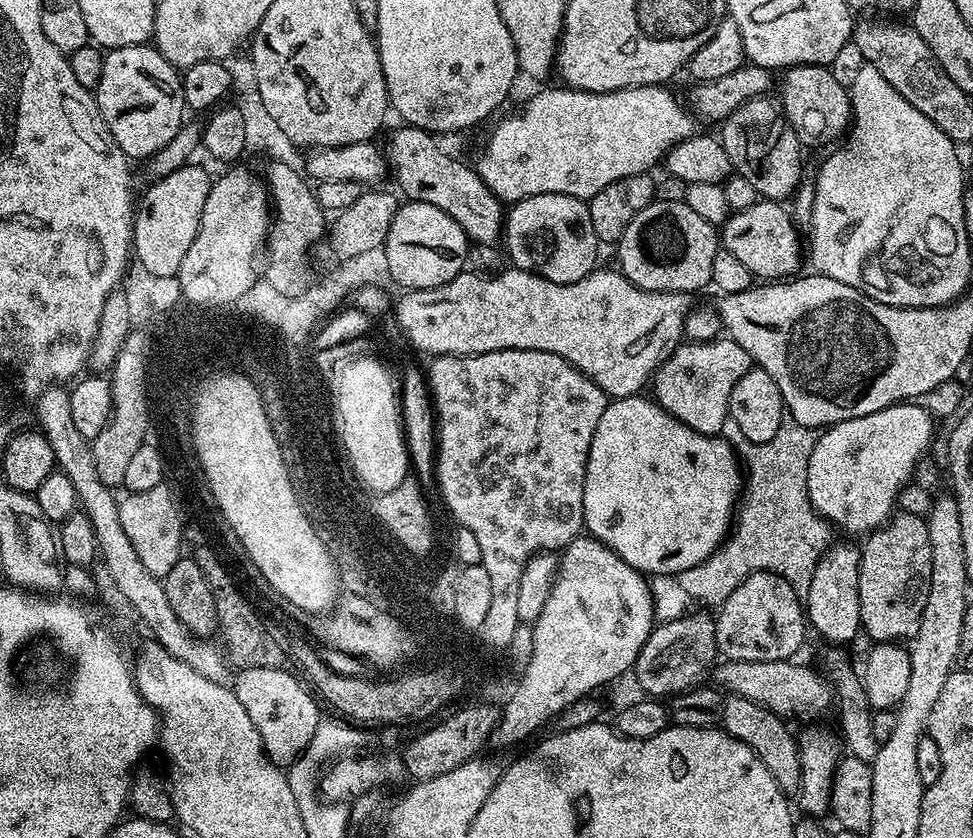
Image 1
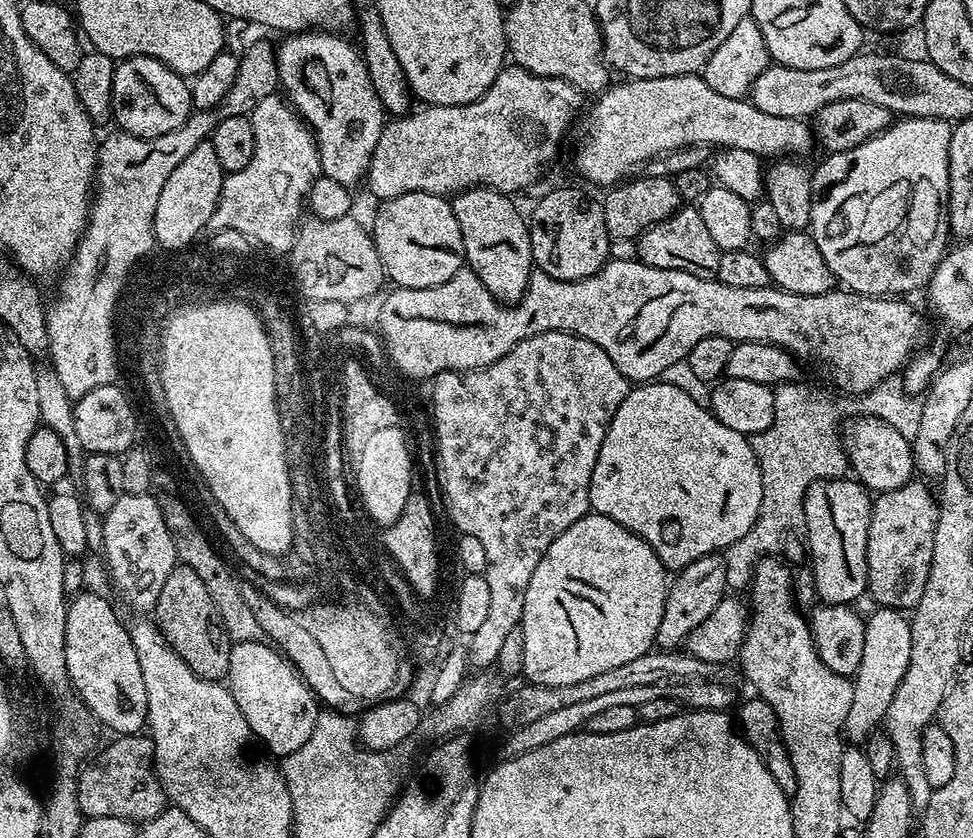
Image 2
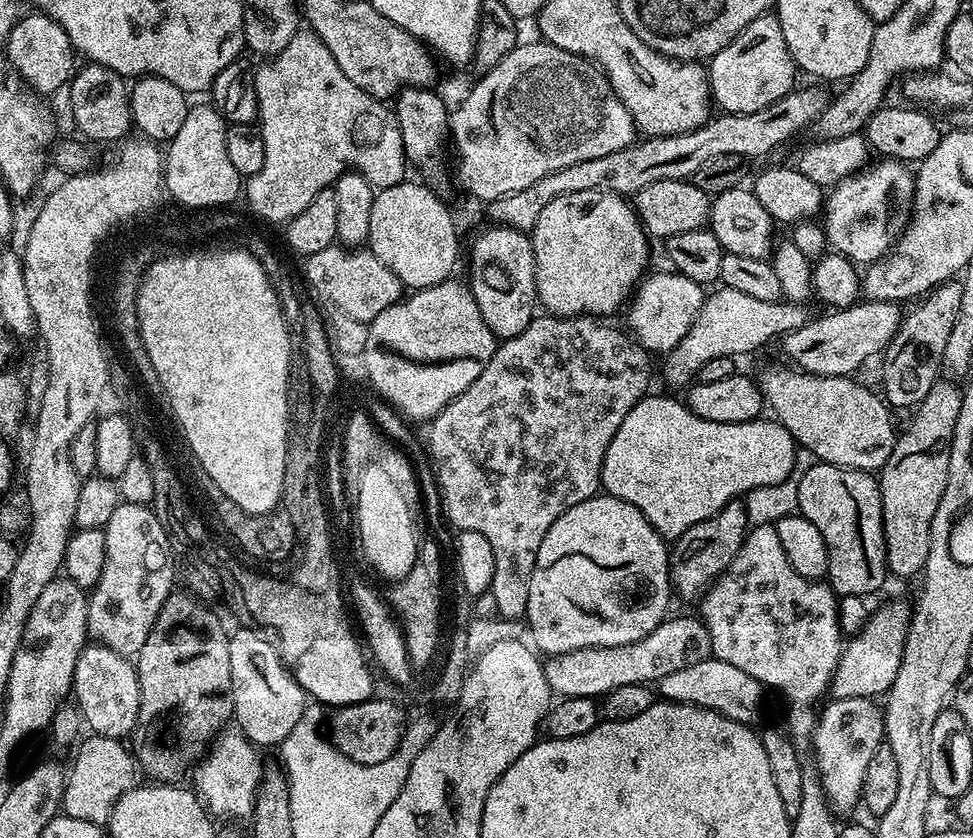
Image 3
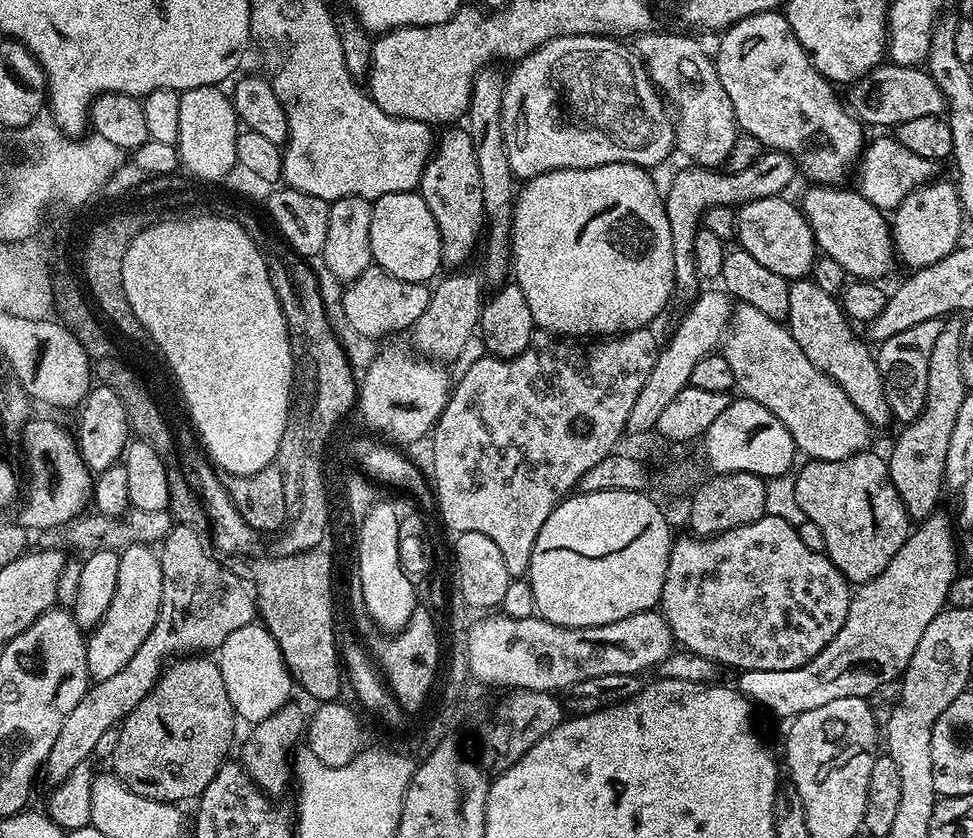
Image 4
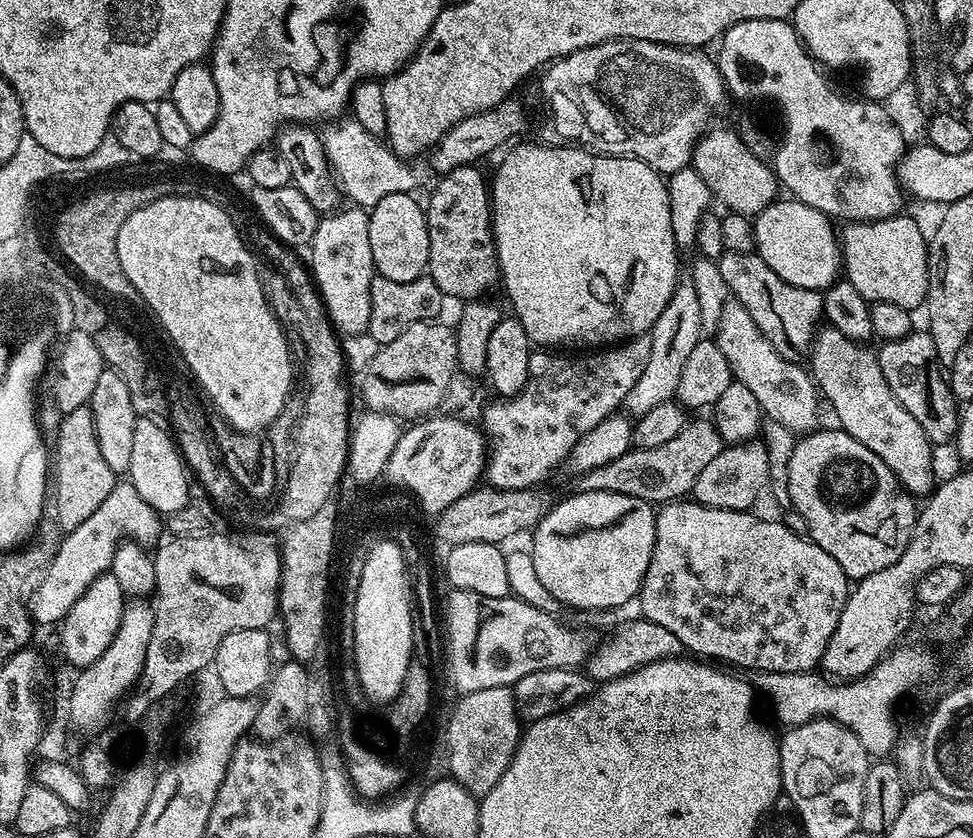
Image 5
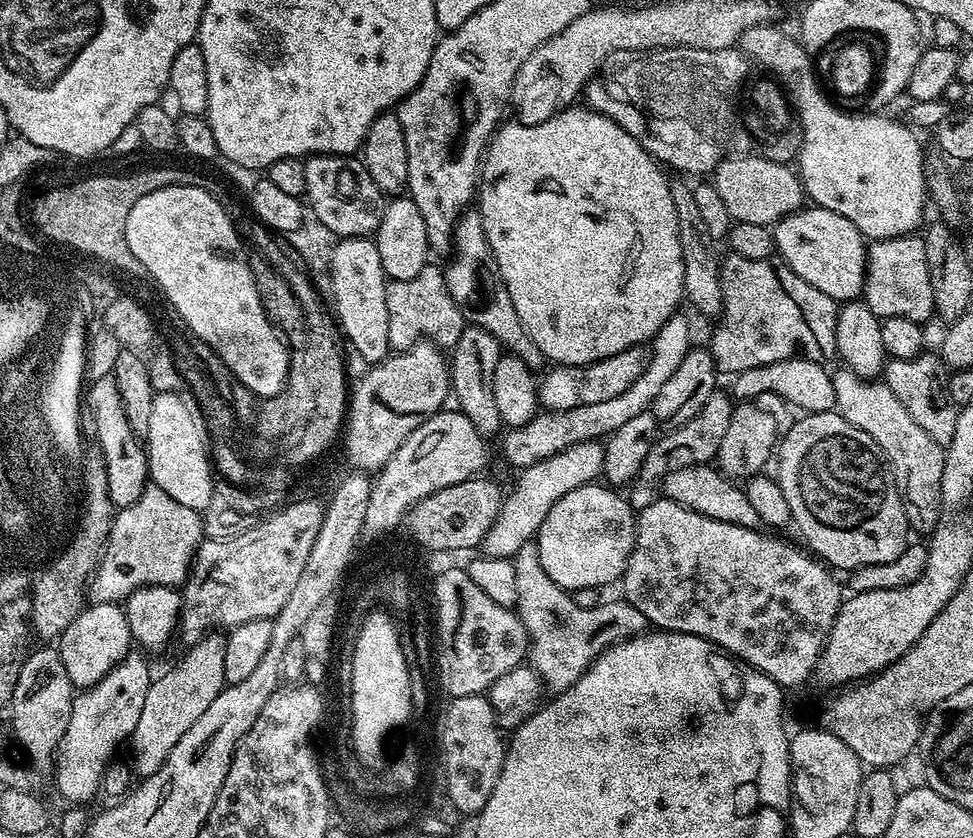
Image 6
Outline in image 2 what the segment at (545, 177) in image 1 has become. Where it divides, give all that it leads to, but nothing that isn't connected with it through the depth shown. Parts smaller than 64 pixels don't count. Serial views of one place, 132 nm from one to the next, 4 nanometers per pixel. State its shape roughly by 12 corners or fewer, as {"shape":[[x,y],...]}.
{"shape":[[703,75],[613,83],[576,148],[592,184],[718,144],[764,158],[814,148]]}

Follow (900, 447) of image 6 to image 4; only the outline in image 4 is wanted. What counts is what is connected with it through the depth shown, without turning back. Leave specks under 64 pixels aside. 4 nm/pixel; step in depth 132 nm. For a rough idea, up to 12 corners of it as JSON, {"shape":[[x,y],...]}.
{"shape":[[789,283],[787,327],[872,426],[893,419],[837,297]]}

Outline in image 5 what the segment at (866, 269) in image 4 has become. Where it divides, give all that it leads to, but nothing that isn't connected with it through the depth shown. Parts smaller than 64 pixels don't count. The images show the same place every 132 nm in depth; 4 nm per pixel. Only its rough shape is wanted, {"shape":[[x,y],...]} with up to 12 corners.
{"shape":[[910,217],[848,222],[842,272],[870,302],[928,299]]}

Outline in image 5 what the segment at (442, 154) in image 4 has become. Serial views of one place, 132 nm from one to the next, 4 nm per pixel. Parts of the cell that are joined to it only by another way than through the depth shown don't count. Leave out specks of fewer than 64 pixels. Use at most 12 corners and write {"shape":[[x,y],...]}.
{"shape":[[467,164],[426,200],[426,275],[449,301],[501,283],[490,184]]}

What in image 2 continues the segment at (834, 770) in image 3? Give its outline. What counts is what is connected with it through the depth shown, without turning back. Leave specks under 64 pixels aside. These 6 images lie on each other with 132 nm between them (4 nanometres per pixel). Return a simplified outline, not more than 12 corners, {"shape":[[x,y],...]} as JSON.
{"shape":[[899,608],[865,619],[844,723],[849,741],[877,731],[910,666],[912,625]]}

